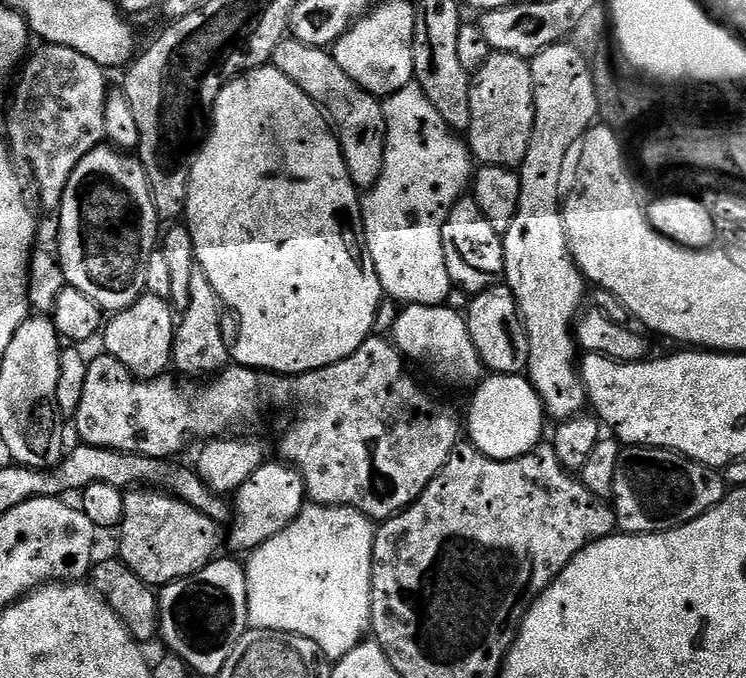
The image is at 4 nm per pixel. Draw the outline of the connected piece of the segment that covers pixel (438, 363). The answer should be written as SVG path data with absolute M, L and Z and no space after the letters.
M409 304L401 307L392 324L390 339L400 355L409 361L417 360L425 364L444 380L461 380L471 385L482 376L478 350L474 350L474 338L470 338L467 319L448 307L444 304Z

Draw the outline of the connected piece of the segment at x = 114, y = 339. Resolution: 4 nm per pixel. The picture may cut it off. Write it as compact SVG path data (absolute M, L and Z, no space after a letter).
M142 295L129 308L115 313L102 329L103 351L131 370L138 380L155 380L169 371L172 362L174 309L169 301Z

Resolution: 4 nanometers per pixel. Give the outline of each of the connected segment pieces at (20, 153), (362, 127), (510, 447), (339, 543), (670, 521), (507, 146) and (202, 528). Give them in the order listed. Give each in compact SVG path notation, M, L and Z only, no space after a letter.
M44 44L34 52L23 61L18 72L20 81L17 84L15 81L11 93L6 143L29 205L55 213L64 197L66 182L70 174L74 174L74 166L78 166L90 150L101 147L104 98L110 85L104 81L105 69L86 58L86 54L78 54L78 50Z
M285 38L278 42L270 64L286 74L286 78L290 78L294 86L301 88L322 109L335 131L336 139L340 141L340 149L346 158L346 170L350 170L350 178L357 189L374 187L376 179L382 174L386 146L381 101L357 86L354 78L350 78L350 74L346 74L346 70L338 66L335 55L323 48L311 48L297 40Z
M489 375L475 385L472 405L468 408L466 436L477 450L491 460L513 460L532 451L541 443L546 413L536 387L527 375Z
M309 503L305 506L294 518L294 522L290 522L290 526L286 526L286 530L274 534L274 538L270 538L265 544L258 546L247 557L244 573L248 587L249 625L254 628L269 628L275 632L289 632L298 634L302 638L310 638L310 642L318 645L329 661L335 662L342 659L350 648L365 639L372 622L372 551L376 541L376 529L377 525L367 516L362 515L357 508L345 508L343 504Z
M628 446L618 458L618 471L614 474L614 490L610 497L612 511L616 513L619 531L624 534L647 534L649 532L670 532L681 528L691 520L697 520L714 506L724 501L726 481L715 468L708 468L681 456L679 452L671 452L665 448L637 448Z
M493 52L471 77L470 83L470 126L466 143L471 155L481 165L519 169L530 146L536 113L531 63L514 54Z
M140 486L124 497L124 517L120 519L119 559L123 560L142 582L153 586L173 584L194 575L217 559L222 532L206 514L194 510L177 496L152 486Z

